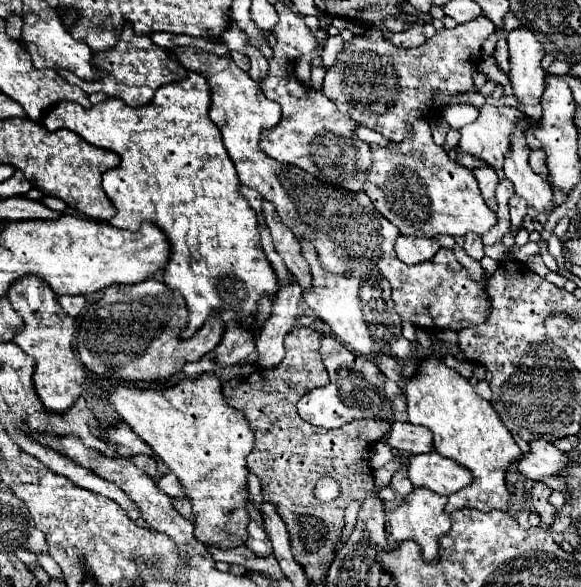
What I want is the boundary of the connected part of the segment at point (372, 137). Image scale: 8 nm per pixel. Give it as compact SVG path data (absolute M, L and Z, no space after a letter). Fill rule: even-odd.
M359 127L359 129L357 129L357 135L359 135L365 143L375 143L375 145L381 145L381 147L385 147L385 145L389 143L383 135L379 135L377 131L373 131L373 129L369 129L369 127Z

